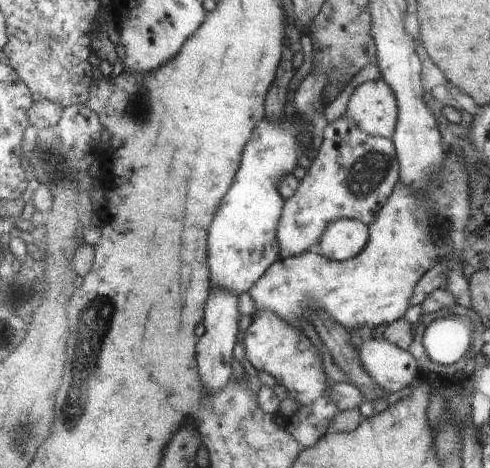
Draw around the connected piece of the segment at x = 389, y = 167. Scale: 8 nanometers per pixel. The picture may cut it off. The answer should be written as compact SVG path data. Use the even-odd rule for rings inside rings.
M348 116L330 122L317 146L318 155L312 159L312 165L294 195L285 199L277 226L284 258L298 256L314 244L320 244L328 226L342 218L359 220L368 227L376 220L401 178L400 163L392 142L366 134Z

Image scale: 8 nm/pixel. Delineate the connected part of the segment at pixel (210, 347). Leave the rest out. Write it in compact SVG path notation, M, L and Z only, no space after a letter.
M216 286L210 295L209 304L206 305L206 316L203 322L206 326L206 333L200 338L197 350L201 374L204 380L212 383L214 387L229 385L232 374L234 374L232 361L236 359L234 350L240 340L238 334L240 334L240 319L242 318L240 300L238 294L234 294L232 290L224 290L224 288Z

